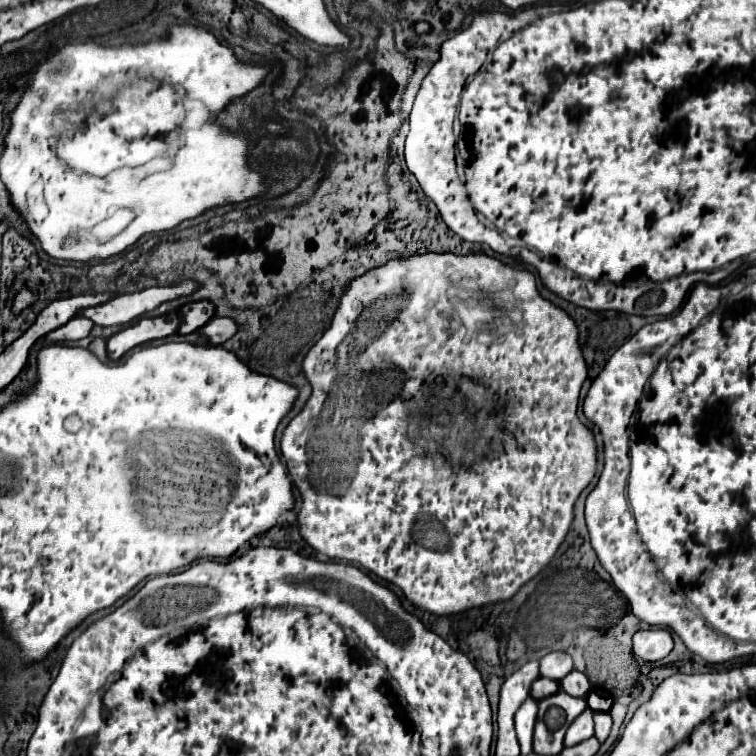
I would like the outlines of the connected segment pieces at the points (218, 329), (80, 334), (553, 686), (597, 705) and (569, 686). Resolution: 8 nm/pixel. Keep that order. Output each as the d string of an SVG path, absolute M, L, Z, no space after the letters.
M215 317L215 319L211 319L203 329L201 329L201 335L207 339L207 341L211 341L211 343L215 343L215 345L221 345L221 343L225 343L227 339L231 339L235 333L237 333L237 323L233 321L233 319L229 319L229 317Z
M75 317L75 319L71 319L67 325L51 331L51 333L47 335L47 341L49 341L49 343L79 341L79 339L83 339L83 337L89 335L91 327L93 327L93 321L91 321L91 319L87 319L87 317Z
M539 677L533 687L531 687L531 697L533 699L545 699L549 695L555 695L559 691L559 681L553 681L553 679L547 679L547 677Z
M593 687L587 695L587 703L589 703L591 711L609 711L611 705L613 705L613 697L607 689Z
M573 669L565 679L561 679L561 689L573 697L585 697L587 691L591 689L591 683L585 673Z

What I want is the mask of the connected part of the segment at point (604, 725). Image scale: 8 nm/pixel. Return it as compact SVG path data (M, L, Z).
M595 713L593 721L595 721L595 737L603 743L611 731L611 715L609 713Z

